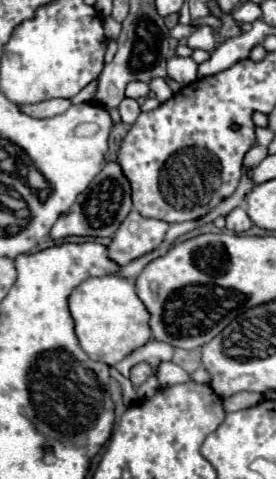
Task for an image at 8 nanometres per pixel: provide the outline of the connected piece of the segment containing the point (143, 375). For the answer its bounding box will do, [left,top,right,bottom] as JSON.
[130,362,152,386]

